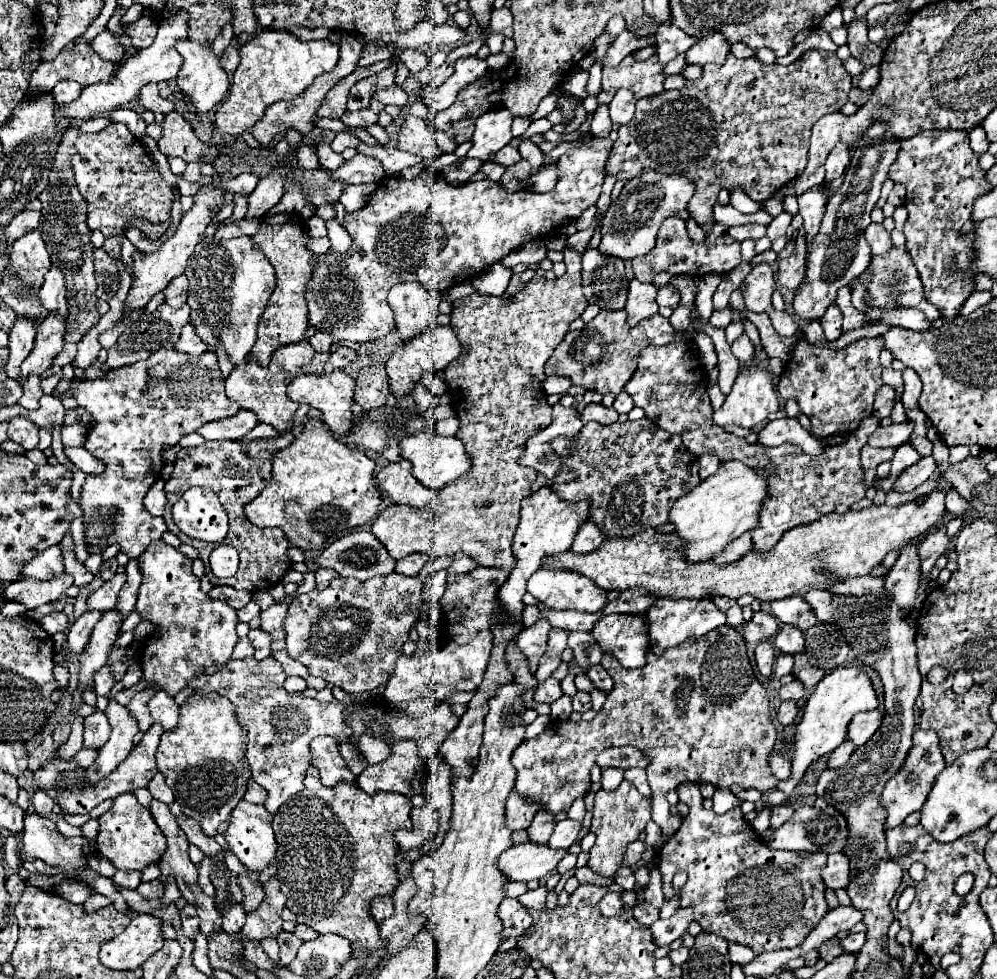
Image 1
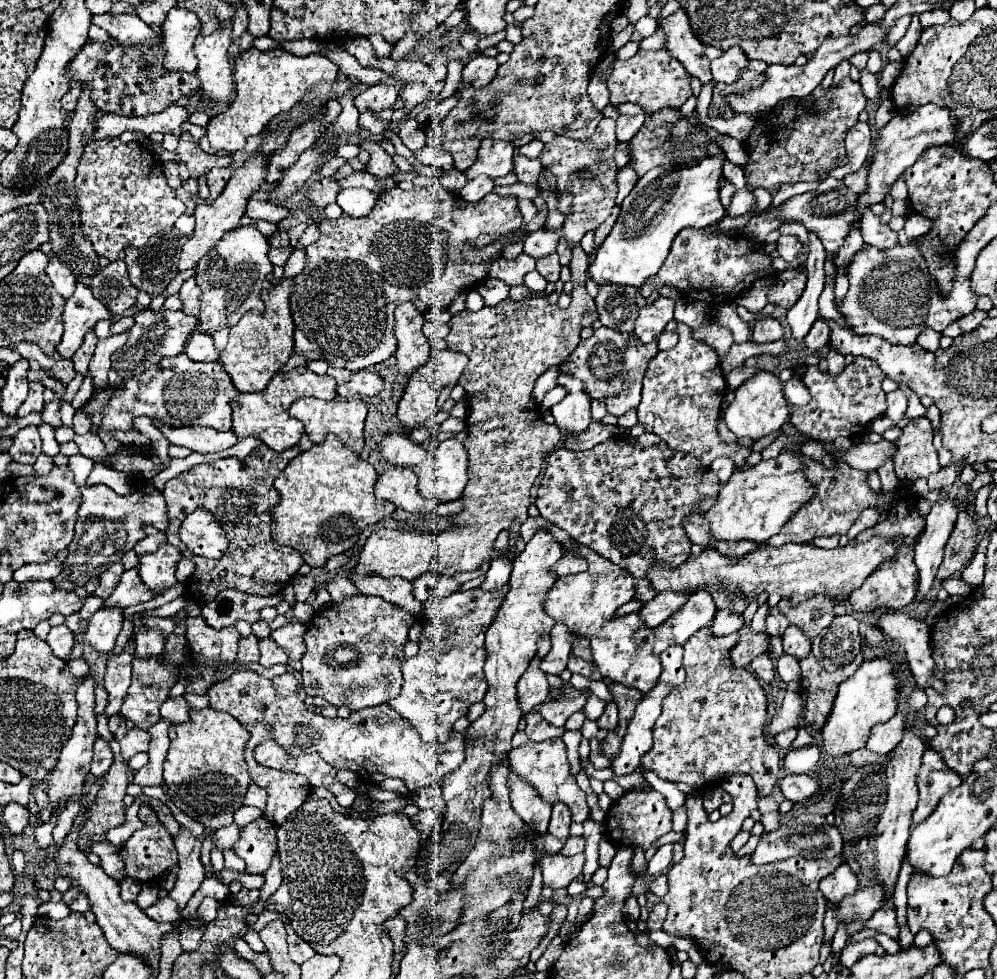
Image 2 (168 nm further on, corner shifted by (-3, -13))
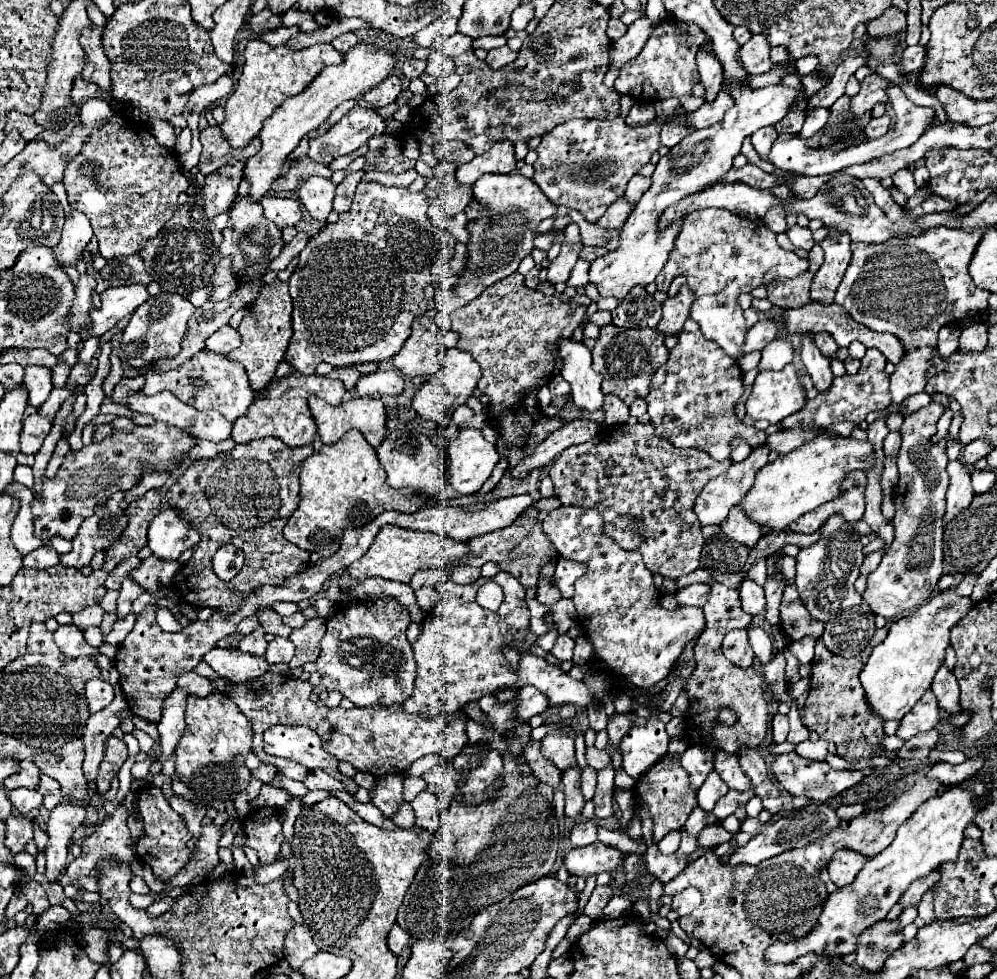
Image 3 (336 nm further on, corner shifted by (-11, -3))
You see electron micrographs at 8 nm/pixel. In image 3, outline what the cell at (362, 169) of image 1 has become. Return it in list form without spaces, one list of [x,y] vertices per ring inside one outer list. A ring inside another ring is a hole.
[[[312,175],[302,183],[302,187],[298,189],[298,195],[300,195],[300,203],[312,215],[312,219],[324,221],[332,211],[334,191],[336,191],[336,185],[330,179]]]

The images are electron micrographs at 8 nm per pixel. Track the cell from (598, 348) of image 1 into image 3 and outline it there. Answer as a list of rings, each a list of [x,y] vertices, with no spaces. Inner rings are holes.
[[[608,323],[600,329],[592,357],[592,369],[604,377],[602,391],[606,395],[618,395],[626,405],[630,405],[632,401],[648,395],[650,379],[654,371],[668,359],[668,349],[664,345],[664,333],[656,329],[620,329]]]

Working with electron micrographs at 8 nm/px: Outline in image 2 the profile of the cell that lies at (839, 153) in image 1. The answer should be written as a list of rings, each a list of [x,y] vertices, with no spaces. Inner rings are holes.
[[[858,121],[848,131],[848,135],[846,135],[846,151],[848,151],[846,157],[850,159],[850,163],[844,165],[844,167],[840,167],[840,169],[832,169],[830,175],[842,179],[846,173],[858,171],[864,165],[864,161],[868,159],[870,149],[872,149],[872,131],[870,131],[870,125]]]

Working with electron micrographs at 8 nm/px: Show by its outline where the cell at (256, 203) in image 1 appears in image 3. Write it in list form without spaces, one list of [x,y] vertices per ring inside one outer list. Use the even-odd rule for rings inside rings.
[[[352,107],[324,135],[310,139],[308,157],[318,163],[332,163],[336,157],[362,147],[372,135],[382,133],[386,121],[372,109]]]

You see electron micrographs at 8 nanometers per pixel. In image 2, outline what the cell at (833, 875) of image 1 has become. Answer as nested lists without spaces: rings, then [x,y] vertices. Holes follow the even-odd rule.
[[[840,865],[834,873],[830,873],[820,881],[820,891],[834,905],[840,903],[846,895],[856,893],[856,889],[860,889],[860,885],[852,869],[848,869],[848,865]]]

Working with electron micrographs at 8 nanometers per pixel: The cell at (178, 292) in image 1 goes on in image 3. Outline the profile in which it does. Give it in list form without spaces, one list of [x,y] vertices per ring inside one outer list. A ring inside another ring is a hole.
[[[220,259],[220,263],[214,265],[214,273],[208,285],[214,289],[210,301],[224,301],[234,293],[234,289],[238,287],[238,281],[230,271],[230,259]]]

